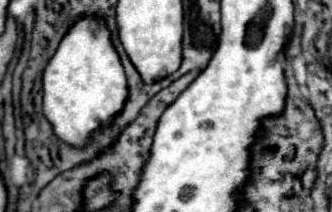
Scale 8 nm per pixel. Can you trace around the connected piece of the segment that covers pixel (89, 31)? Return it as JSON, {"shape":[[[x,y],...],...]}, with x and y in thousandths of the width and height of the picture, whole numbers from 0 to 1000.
{"shape":[[[289,75],[235,94],[211,132],[211,151],[187,179],[169,255],[157,264],[157,283],[145,292],[145,311],[133,330],[133,547],[157,585],[163,632],[187,670],[199,670],[223,698],[253,698],[283,613],[337,585],[343,547],[355,528],[367,528],[380,462],[386,462],[380,349],[373,349],[361,274],[337,217],[331,151],[325,151],[313,94],[289,85]]]}

